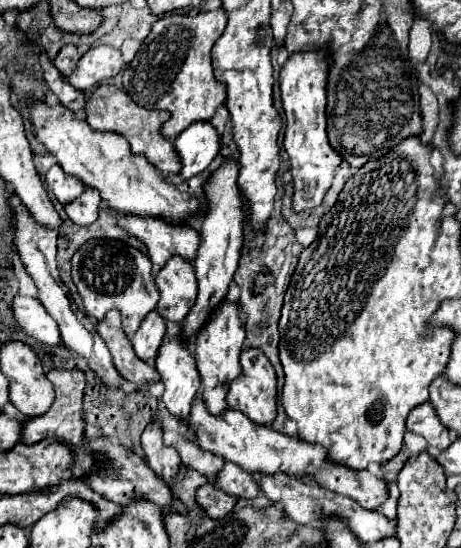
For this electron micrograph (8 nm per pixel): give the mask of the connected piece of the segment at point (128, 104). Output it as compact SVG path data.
M101 84L91 92L91 96L87 98L85 112L87 112L87 122L89 122L91 128L111 130L111 132L117 132L117 134L125 136L133 154L145 156L163 176L173 176L173 174L179 172L179 158L177 158L171 142L165 140L159 132L161 124L169 118L169 112L141 108L125 94L125 90L121 90L117 86L111 86L111 84Z

